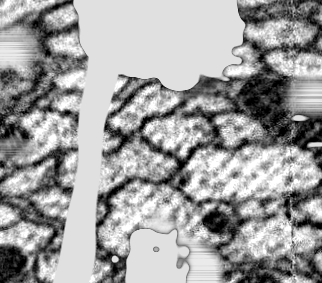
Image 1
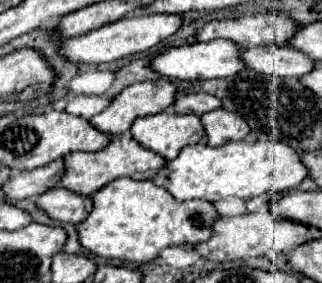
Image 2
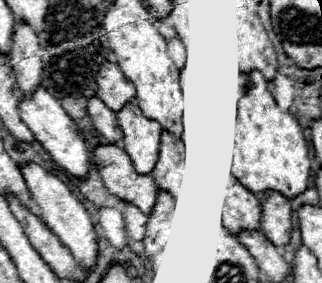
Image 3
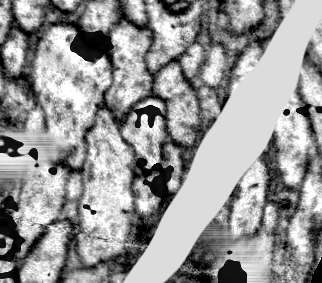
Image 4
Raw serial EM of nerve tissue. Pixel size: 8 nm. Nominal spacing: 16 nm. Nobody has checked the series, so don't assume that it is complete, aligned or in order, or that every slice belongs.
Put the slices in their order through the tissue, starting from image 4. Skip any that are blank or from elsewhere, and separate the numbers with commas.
4, 3, 2, 1

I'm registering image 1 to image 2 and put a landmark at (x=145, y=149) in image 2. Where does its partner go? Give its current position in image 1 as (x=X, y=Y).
(x=156, y=151)

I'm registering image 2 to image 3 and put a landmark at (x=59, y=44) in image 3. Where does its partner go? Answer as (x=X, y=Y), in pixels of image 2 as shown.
(x=277, y=95)

